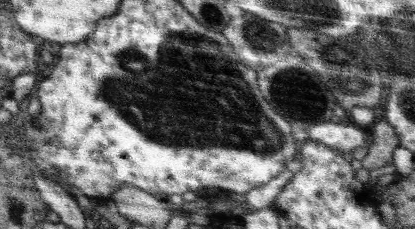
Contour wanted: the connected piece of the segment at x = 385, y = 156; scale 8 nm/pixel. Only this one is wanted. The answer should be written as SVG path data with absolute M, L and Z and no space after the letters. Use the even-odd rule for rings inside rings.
M382 119L373 125L369 134L371 141L368 153L361 161L363 167L369 170L376 170L392 163L395 149L399 147L398 135L396 135L394 127L388 121Z

